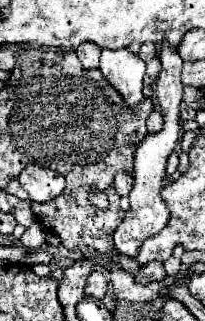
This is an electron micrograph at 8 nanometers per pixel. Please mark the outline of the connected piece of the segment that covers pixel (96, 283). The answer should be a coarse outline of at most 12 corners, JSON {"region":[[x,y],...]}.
{"region":[[93,271],[87,279],[85,293],[103,299],[107,293],[107,277]]}

